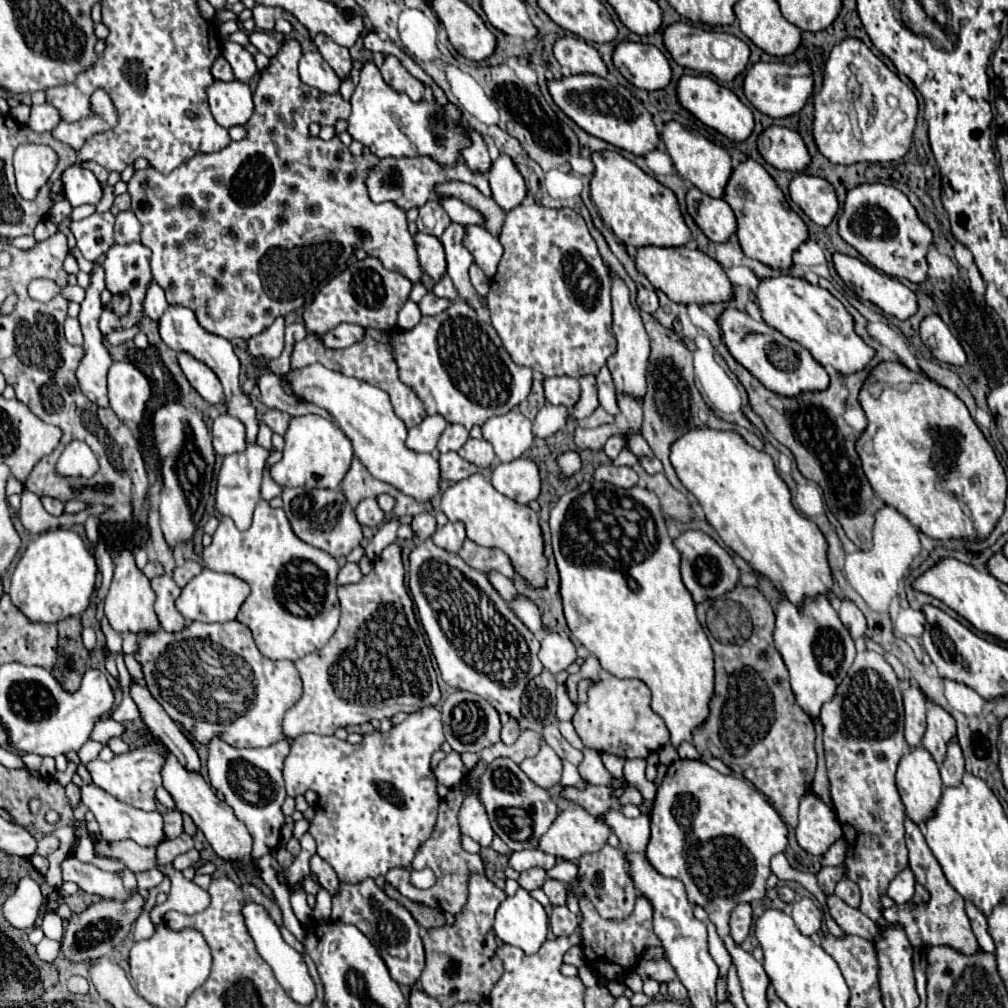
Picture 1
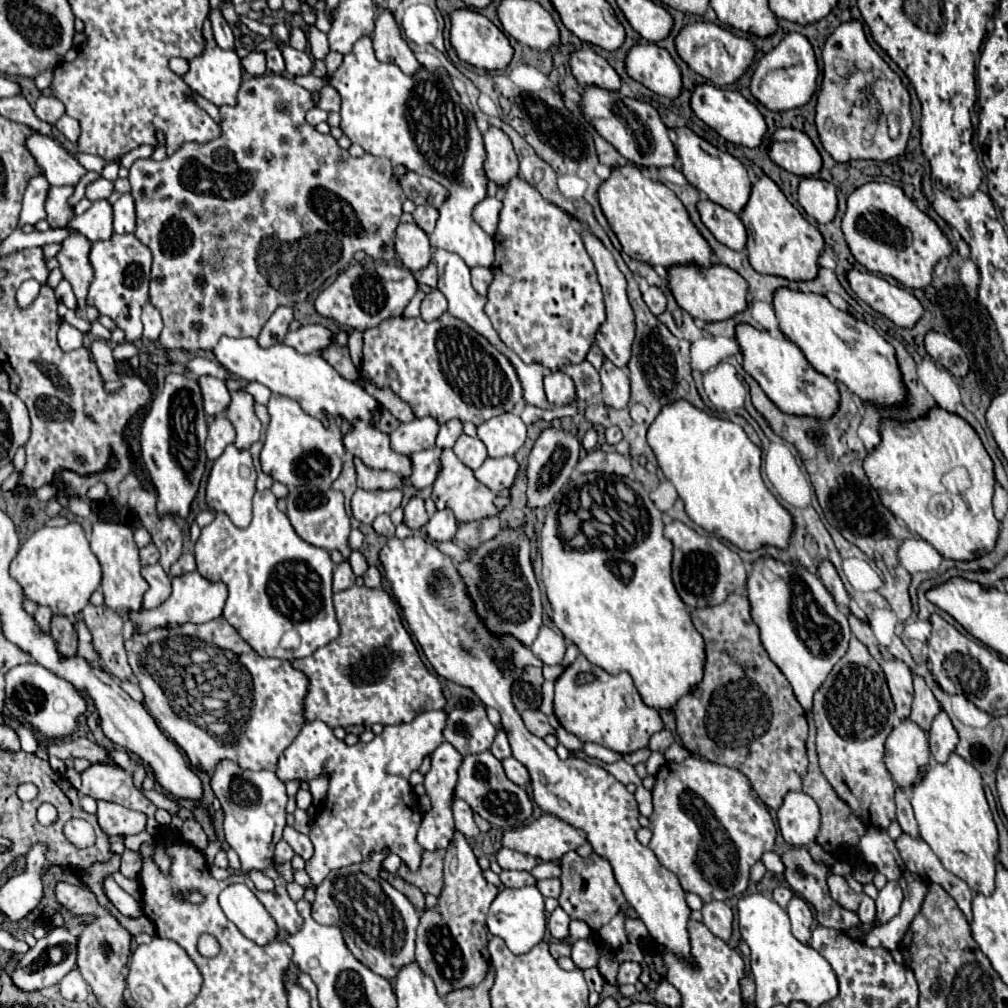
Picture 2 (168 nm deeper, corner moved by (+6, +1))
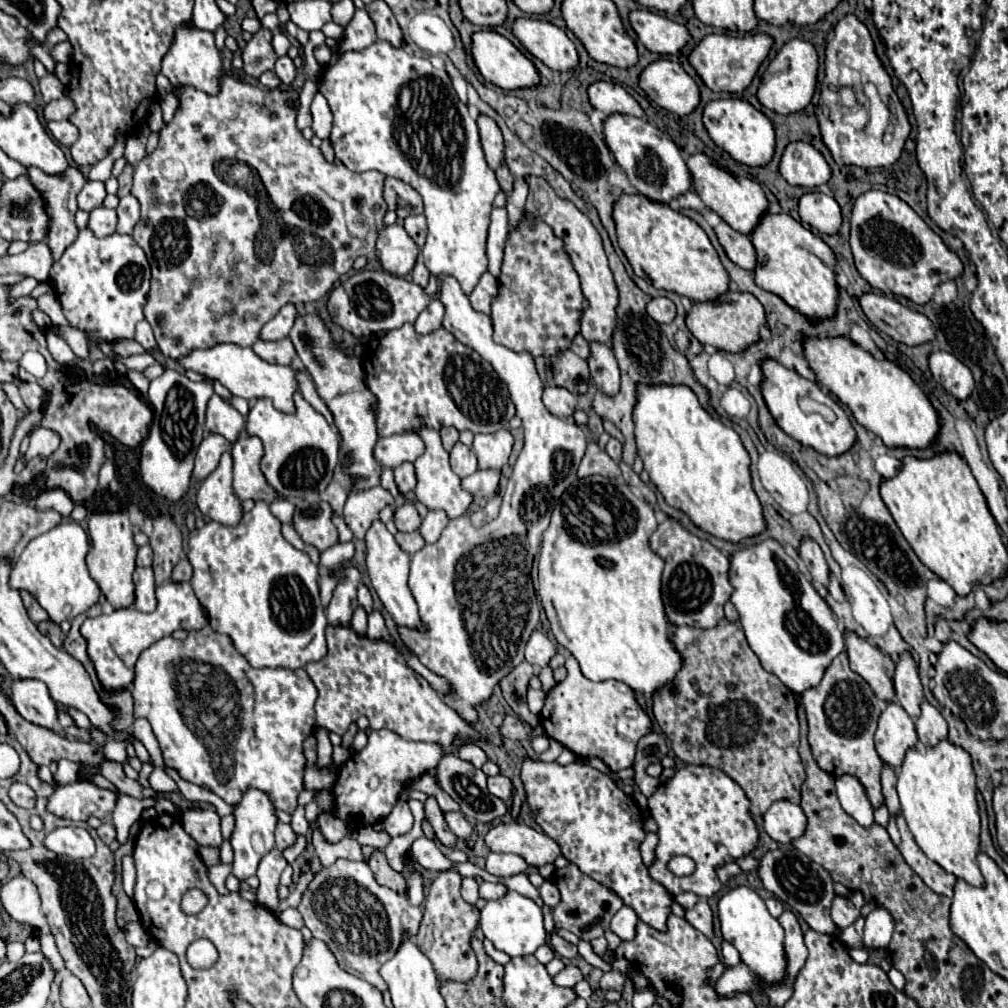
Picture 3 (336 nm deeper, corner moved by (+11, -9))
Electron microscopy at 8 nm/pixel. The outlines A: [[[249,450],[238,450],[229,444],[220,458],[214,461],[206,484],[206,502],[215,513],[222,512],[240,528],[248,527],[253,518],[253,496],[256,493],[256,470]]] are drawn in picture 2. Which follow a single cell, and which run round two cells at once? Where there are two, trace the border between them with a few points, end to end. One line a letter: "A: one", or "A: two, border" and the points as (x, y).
A: one

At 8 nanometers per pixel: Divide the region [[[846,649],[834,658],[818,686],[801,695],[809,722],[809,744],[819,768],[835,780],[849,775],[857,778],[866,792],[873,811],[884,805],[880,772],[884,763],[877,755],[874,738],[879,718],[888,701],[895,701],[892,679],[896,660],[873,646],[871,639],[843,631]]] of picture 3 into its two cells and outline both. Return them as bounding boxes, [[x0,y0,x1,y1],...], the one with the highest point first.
[[843,631,896,703],[801,650,886,811]]

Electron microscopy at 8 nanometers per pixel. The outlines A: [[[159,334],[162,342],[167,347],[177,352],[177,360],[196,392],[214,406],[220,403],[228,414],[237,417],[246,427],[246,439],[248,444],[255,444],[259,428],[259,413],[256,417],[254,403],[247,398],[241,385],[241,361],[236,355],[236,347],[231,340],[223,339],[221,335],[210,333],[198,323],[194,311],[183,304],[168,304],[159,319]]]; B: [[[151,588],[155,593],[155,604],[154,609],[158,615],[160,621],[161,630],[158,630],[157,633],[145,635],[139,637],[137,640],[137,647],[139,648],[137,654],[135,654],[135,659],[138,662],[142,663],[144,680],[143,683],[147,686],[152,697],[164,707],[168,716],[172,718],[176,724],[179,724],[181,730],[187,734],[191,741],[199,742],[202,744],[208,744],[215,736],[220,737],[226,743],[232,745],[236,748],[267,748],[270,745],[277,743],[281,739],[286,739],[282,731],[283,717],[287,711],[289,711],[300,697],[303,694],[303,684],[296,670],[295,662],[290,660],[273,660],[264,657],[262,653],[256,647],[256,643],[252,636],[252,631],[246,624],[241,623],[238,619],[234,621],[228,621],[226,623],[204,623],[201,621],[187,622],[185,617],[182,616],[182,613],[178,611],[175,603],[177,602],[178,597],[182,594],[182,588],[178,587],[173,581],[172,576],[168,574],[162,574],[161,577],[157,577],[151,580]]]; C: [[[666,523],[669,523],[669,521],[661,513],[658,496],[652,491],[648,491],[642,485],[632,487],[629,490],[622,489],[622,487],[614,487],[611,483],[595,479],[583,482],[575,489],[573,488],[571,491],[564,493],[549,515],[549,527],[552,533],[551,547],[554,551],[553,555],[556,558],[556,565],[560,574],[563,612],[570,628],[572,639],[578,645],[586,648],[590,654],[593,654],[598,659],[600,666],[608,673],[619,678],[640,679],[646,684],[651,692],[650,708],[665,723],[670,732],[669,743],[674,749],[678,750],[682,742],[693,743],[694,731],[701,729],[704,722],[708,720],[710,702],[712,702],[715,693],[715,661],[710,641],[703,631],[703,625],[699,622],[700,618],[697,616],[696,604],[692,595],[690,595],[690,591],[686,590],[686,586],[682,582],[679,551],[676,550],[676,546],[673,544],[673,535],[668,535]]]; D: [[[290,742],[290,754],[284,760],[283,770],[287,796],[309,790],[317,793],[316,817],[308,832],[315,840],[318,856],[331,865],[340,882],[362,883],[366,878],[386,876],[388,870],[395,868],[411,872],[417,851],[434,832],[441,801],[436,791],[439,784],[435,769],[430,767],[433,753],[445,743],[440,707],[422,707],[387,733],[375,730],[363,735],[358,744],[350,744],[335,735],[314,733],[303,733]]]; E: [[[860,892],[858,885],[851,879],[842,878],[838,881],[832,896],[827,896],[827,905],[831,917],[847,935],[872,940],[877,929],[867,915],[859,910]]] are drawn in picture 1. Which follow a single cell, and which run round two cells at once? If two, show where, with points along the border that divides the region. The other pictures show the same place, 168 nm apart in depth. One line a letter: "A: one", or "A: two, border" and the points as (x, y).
A: two, border (177, 352), (183, 350), (191, 354), (201, 360), (213, 372), (222, 387), (223, 403)
B: two, border (188, 623), (184, 630), (175, 632), (161, 630)
C: one
D: one
E: two, border (833, 893), (851, 906), (858, 908)

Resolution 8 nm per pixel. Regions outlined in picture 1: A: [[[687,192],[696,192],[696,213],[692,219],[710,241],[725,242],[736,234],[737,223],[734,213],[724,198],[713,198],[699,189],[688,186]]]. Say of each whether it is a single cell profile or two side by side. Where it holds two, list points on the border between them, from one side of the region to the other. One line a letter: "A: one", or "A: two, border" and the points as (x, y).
A: one

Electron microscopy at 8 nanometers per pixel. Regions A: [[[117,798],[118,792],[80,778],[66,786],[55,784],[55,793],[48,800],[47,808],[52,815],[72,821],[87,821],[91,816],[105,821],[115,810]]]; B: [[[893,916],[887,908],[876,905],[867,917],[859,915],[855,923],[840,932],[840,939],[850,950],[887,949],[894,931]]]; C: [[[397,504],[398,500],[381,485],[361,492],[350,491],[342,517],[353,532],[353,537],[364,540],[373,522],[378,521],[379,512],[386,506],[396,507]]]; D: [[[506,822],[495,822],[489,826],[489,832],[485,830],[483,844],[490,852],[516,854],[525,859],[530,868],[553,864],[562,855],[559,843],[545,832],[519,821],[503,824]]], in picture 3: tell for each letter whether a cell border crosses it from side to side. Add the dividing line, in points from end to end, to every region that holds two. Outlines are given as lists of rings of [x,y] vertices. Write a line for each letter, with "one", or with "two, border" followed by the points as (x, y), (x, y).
A: one
B: two, border (865, 917), (861, 935), (861, 945), (863, 947)
C: one
D: one

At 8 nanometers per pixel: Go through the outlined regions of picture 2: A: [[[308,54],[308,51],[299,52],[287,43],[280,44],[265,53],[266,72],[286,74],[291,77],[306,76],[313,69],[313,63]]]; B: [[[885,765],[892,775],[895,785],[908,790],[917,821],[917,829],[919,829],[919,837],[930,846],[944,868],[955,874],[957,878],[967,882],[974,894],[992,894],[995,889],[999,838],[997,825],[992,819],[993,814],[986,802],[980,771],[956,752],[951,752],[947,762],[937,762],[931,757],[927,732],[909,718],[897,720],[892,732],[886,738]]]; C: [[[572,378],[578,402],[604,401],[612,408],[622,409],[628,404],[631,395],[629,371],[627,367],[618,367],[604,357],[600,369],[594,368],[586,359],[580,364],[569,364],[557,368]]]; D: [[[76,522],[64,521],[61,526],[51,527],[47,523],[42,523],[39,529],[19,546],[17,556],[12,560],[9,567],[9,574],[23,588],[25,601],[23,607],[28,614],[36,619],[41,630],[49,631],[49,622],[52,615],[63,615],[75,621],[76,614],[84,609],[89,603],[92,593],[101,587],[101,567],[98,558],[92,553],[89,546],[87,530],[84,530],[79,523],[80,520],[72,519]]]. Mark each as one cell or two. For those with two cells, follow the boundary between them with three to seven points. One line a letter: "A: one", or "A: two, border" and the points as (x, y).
A: two, border (279, 46), (278, 49), (283, 58), (285, 73)
B: two, border (931, 757), (920, 768), (920, 774), (908, 790)
C: two, border (599, 369), (600, 384), (599, 398)
D: two, border (25, 599), (31, 599), (46, 605), (53, 614)

